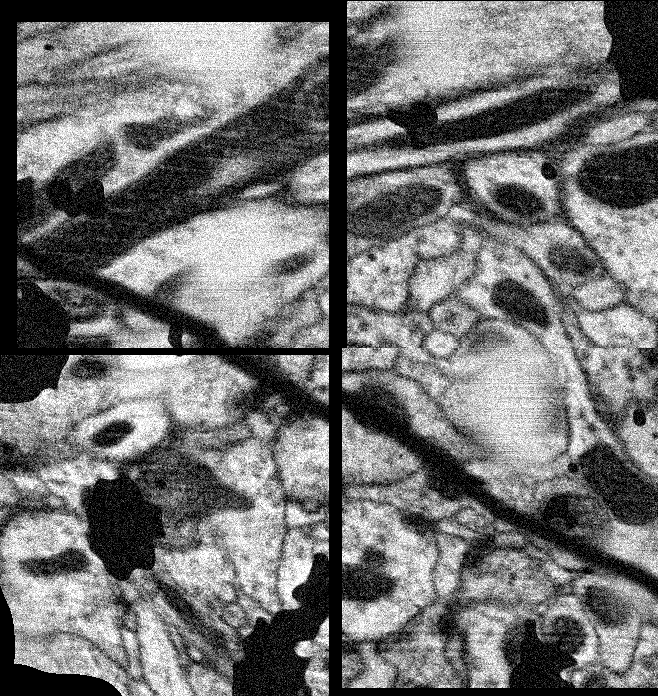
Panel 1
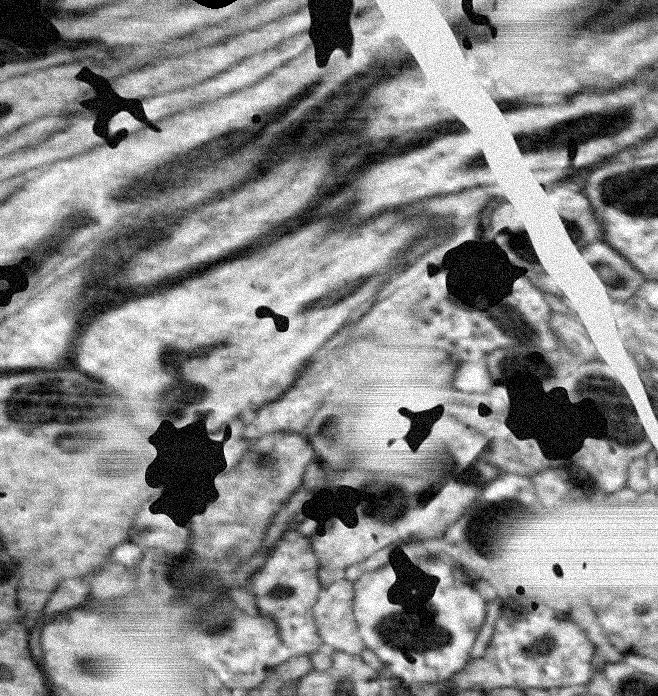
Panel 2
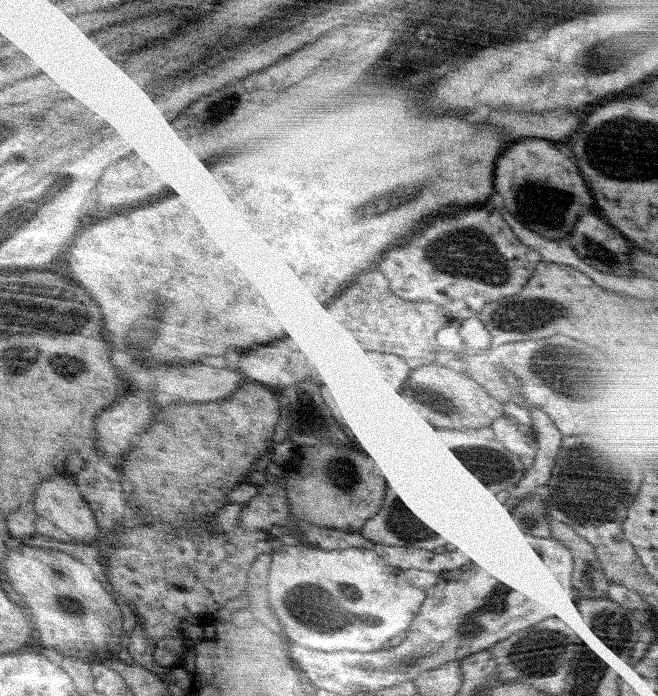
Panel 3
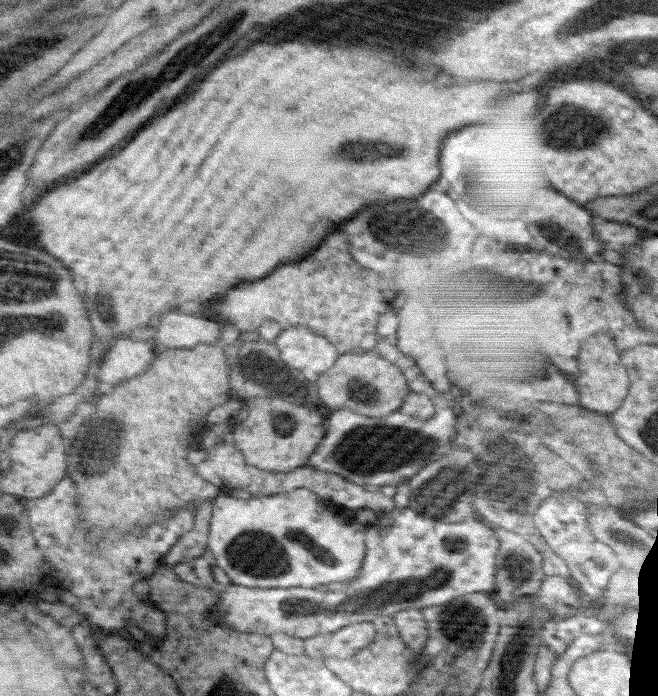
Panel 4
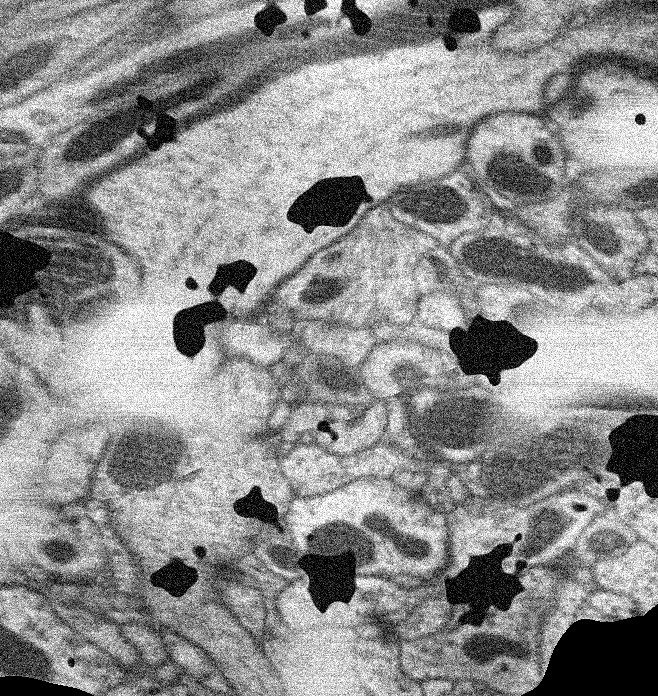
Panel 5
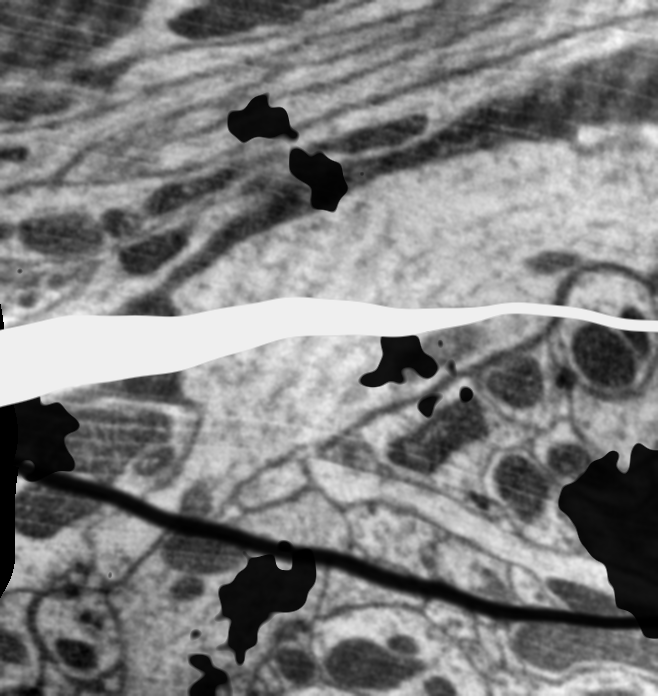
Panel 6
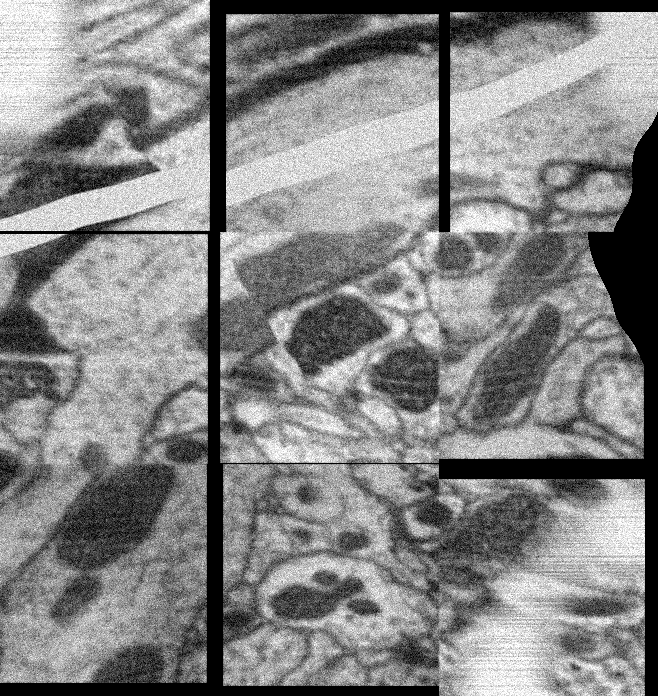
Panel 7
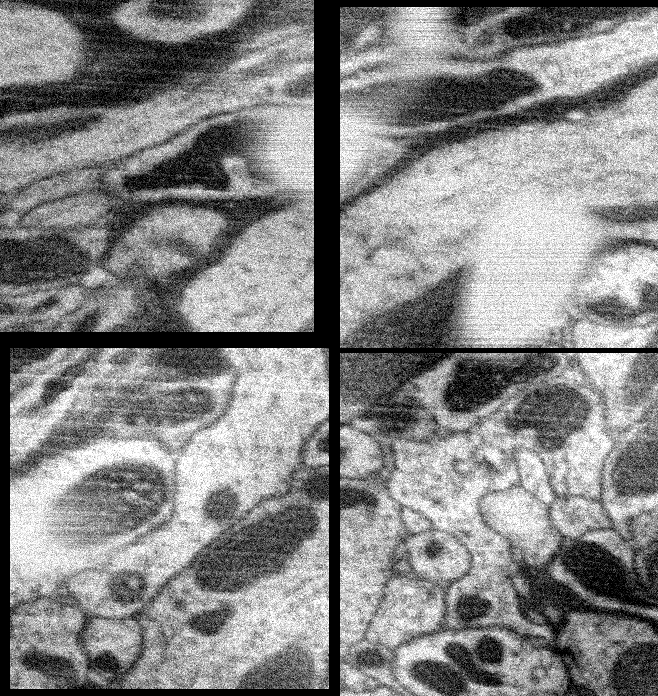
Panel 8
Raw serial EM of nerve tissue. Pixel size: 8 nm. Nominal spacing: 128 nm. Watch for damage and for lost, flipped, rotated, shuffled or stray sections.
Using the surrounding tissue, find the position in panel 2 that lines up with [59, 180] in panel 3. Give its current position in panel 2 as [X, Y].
[59, 275]

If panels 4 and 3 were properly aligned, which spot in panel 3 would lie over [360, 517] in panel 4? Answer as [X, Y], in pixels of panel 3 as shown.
[419, 579]

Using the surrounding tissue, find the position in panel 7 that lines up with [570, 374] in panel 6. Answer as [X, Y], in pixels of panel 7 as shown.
[431, 271]

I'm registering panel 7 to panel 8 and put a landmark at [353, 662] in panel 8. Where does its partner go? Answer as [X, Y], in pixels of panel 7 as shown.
[232, 605]

